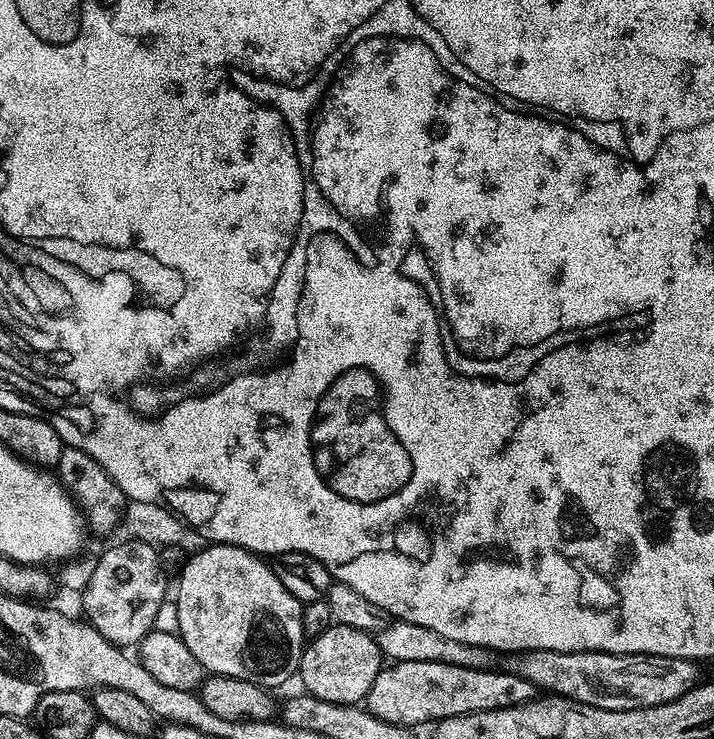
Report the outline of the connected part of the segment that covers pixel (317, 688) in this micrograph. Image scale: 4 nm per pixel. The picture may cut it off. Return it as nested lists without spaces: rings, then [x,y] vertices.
[[[333,623],[331,628],[307,641],[298,680],[304,683],[303,691],[314,698],[359,705],[367,697],[370,686],[374,686],[374,678],[378,678],[381,667],[382,653],[375,635]]]

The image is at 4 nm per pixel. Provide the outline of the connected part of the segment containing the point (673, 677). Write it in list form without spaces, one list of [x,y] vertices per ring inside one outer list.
[[[529,652],[514,665],[516,675],[529,680],[546,694],[564,696],[602,710],[653,708],[682,698],[697,683],[697,665],[682,658],[654,654],[610,654],[609,652]]]

